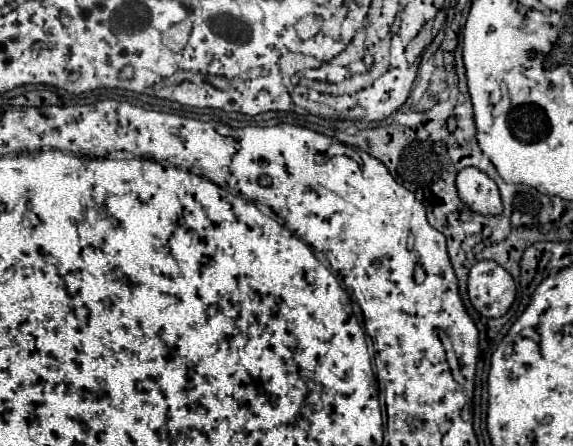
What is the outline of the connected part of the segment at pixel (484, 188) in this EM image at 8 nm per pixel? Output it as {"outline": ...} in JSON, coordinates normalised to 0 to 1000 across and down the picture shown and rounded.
{"outline":[[[808,377],[798,390],[798,430],[812,462],[843,484],[867,484],[878,475],[867,413],[832,377]]]}

